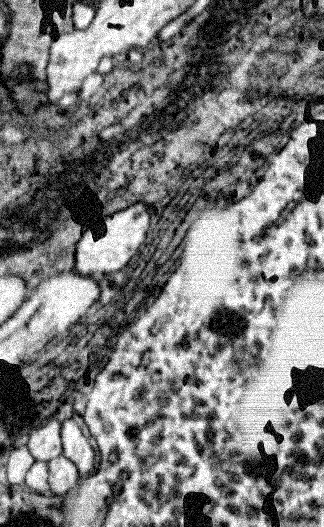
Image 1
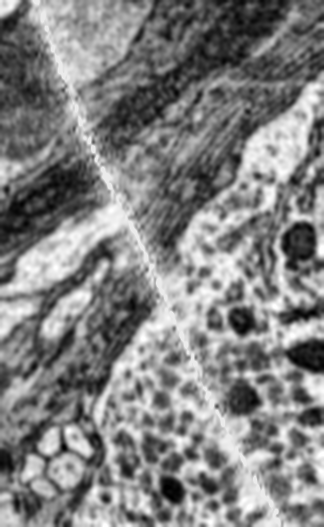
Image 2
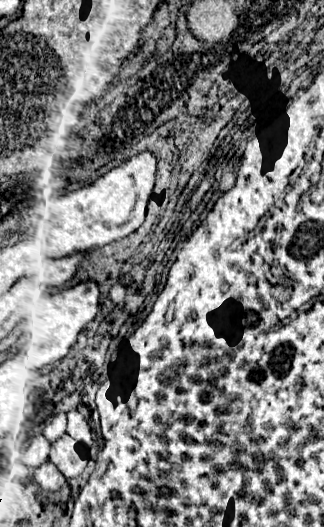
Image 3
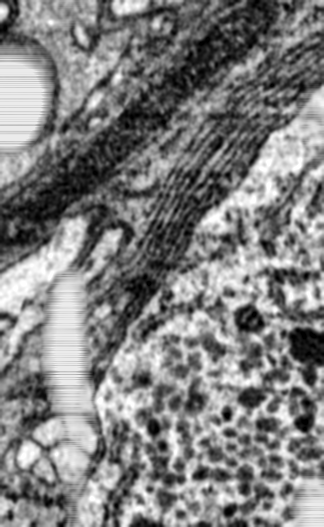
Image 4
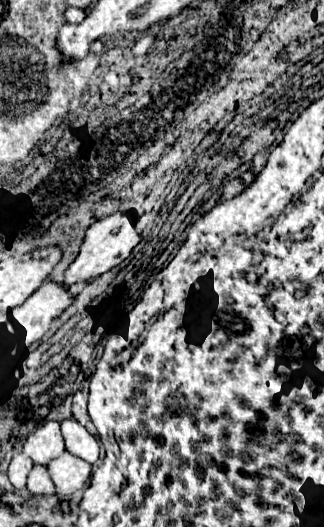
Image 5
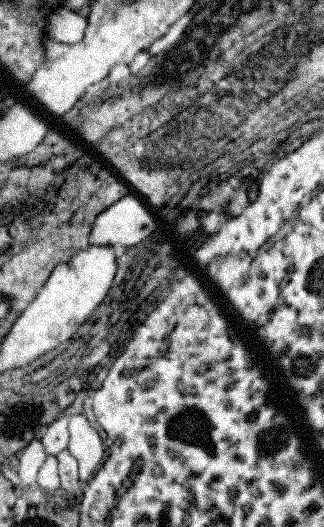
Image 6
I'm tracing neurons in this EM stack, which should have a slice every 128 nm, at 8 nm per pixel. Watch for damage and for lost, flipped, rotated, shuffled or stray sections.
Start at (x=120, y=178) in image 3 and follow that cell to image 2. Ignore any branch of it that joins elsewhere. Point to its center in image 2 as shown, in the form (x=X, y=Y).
(x=56, y=257)

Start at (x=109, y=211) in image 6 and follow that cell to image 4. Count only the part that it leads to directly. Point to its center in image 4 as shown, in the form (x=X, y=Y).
(x=107, y=248)

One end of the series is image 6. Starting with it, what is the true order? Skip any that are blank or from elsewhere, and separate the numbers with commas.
6, 1, 5, 4, 2, 3

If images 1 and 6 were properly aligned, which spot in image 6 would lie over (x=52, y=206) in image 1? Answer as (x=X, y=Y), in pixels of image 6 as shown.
(x=65, y=189)

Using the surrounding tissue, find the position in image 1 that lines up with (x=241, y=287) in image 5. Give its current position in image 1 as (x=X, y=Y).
(x=247, y=288)

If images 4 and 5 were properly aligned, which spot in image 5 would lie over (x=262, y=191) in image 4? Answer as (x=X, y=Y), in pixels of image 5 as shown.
(x=255, y=204)

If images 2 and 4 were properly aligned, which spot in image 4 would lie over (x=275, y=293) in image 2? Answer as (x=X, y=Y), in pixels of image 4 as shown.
(x=283, y=292)

